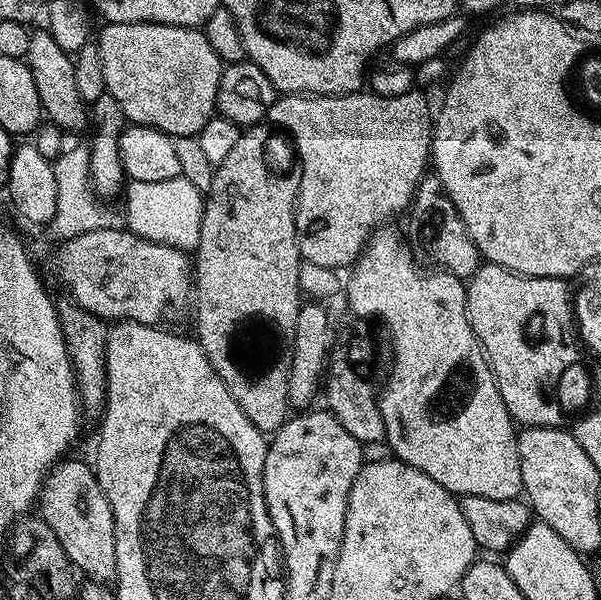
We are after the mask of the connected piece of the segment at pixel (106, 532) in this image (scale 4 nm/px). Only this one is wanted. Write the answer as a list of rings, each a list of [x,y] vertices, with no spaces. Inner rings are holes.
[[[63,460],[53,466],[42,484],[36,510],[48,528],[52,528],[56,540],[60,540],[60,548],[64,548],[75,571],[83,570],[91,582],[110,584],[117,579],[112,504],[108,504],[108,496],[104,488],[100,488],[98,475],[89,461]]]

